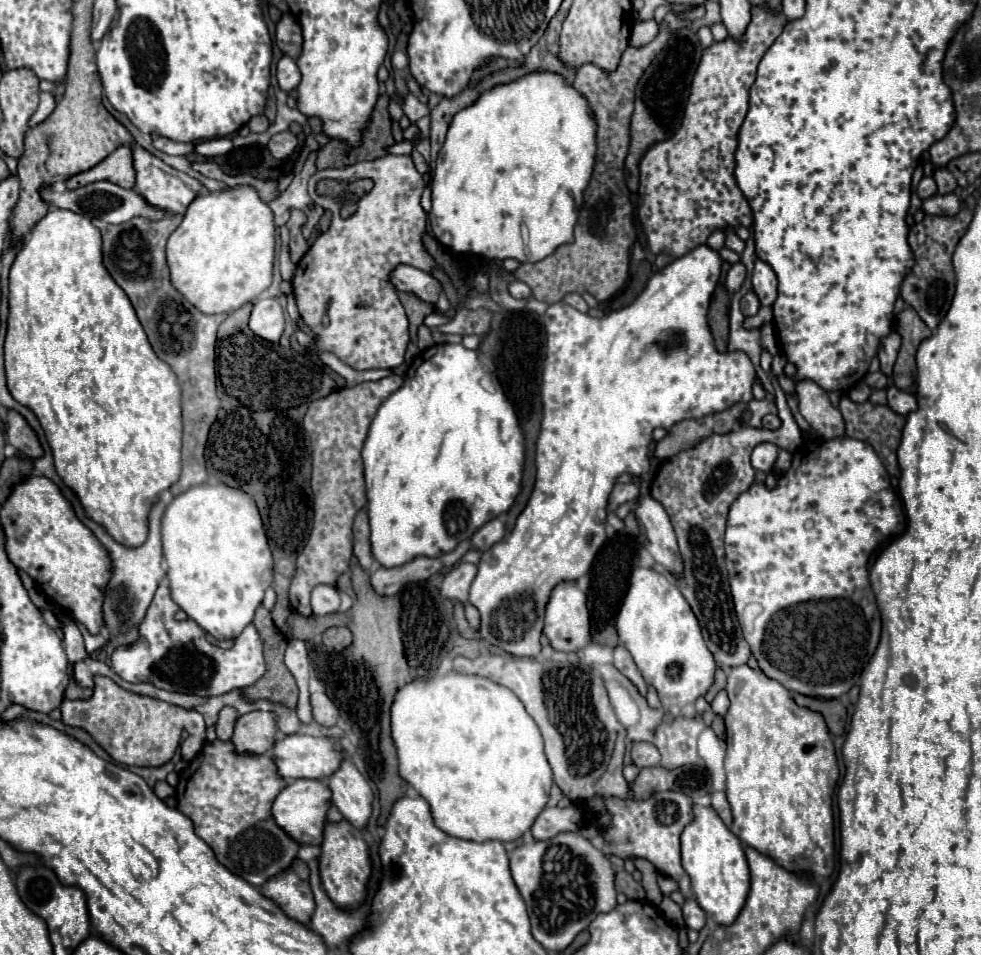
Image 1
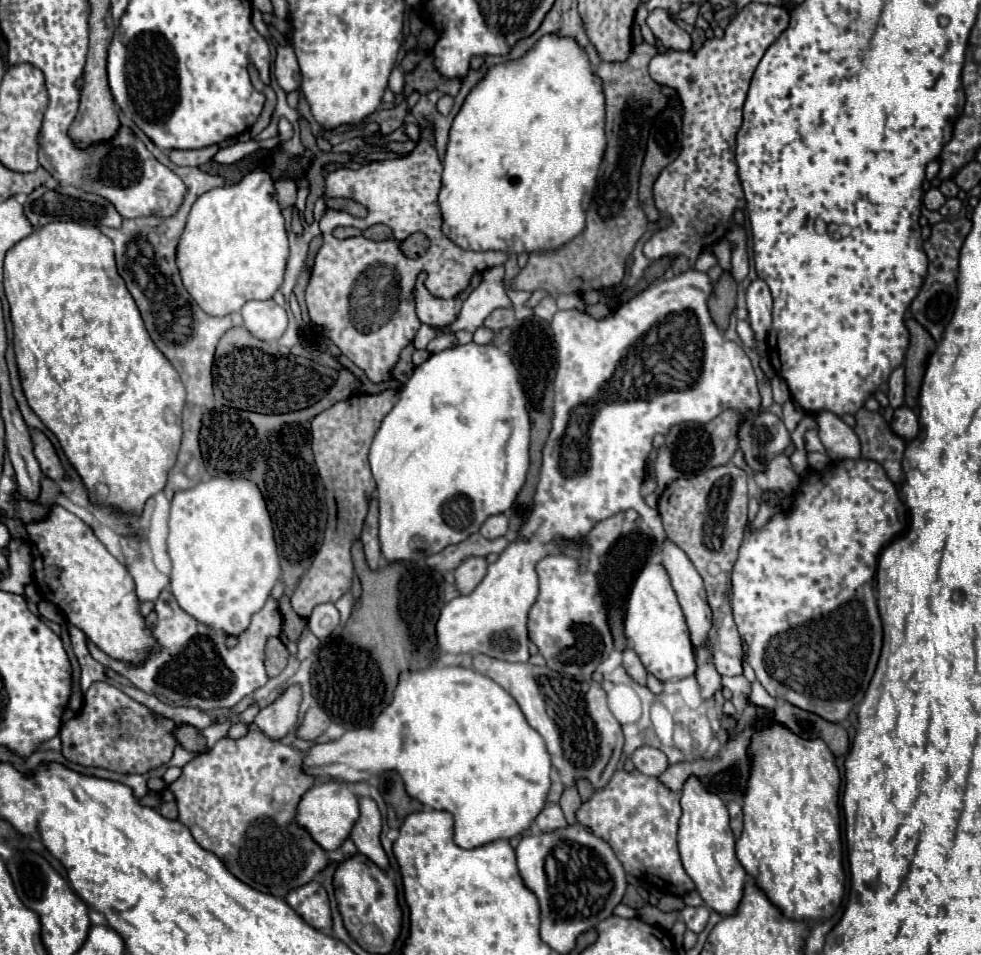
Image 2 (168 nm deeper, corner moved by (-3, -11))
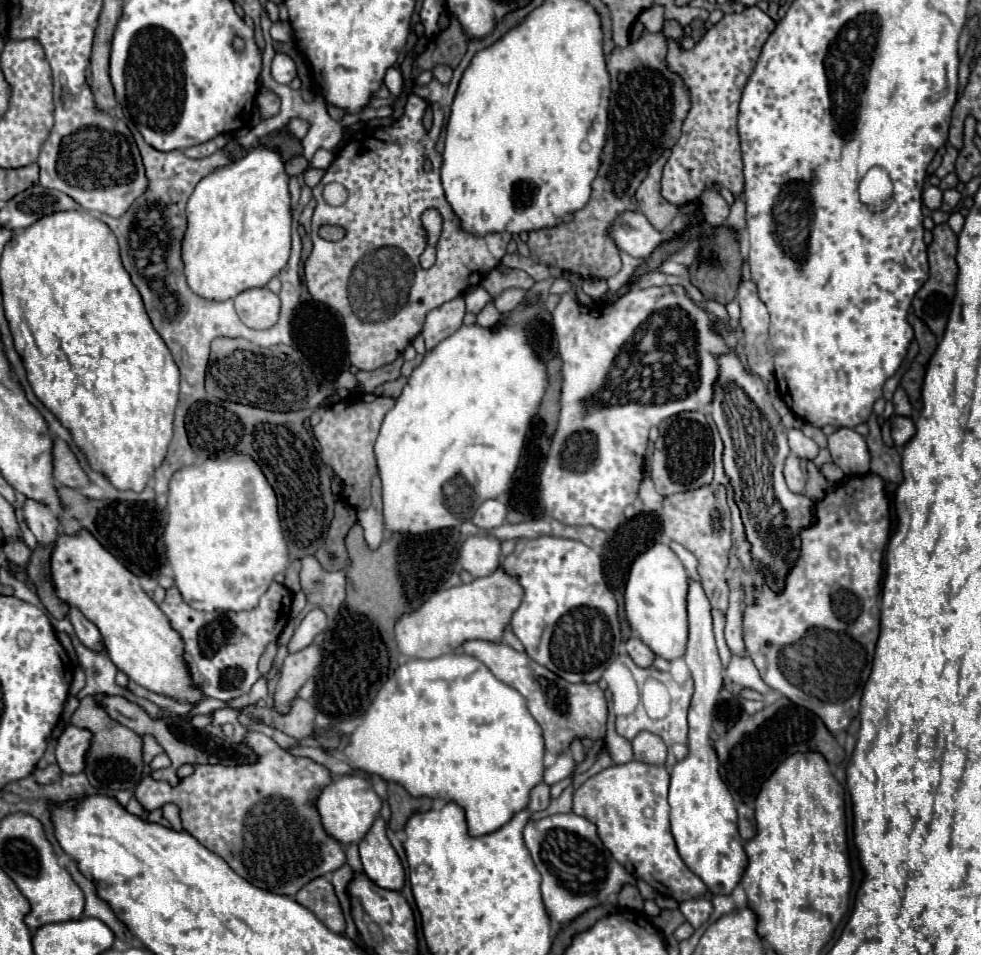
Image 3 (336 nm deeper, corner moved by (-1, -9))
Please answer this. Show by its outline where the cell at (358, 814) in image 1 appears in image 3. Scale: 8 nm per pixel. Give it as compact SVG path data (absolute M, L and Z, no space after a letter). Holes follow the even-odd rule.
M377 817L365 839L359 843L365 875L381 889L401 891L405 885L403 863L385 835L385 821Z

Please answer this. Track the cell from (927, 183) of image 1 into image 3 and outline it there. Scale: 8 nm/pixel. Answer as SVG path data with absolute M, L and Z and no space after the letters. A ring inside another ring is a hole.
M927 187L923 191L923 203L927 209L935 211L941 207L941 201L943 201L943 195L941 195L941 189L939 187Z

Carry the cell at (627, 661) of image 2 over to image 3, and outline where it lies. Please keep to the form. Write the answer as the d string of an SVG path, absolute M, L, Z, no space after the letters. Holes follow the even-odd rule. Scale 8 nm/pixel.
M633 635L633 637L625 643L625 647L627 647L627 653L631 655L631 659L633 659L639 667L651 667L651 665L653 665L655 655L653 655L653 651L651 651L645 643L641 643L639 637Z

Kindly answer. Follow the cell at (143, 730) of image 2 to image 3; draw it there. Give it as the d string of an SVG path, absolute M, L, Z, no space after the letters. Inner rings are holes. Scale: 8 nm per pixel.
M67 725L63 735L57 739L57 765L63 773L75 775L81 773L85 767L85 753L91 743L91 733L87 729L79 729Z

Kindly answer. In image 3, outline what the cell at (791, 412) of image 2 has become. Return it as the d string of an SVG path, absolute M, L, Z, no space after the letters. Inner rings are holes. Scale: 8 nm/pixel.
M789 431L789 447L791 447L791 453L795 453L803 461L813 461L819 453L817 443L809 437L803 437L801 431Z

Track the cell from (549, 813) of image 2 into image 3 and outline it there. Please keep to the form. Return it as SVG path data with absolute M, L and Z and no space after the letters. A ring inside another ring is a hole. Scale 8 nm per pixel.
M541 781L539 785L533 787L531 797L529 797L529 809L531 811L543 811L549 805L549 785L545 781Z

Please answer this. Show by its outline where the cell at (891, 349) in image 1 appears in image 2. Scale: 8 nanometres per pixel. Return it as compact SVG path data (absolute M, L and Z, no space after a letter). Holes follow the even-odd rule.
M899 365L893 373L891 373L891 377L889 377L889 405L893 407L893 409L897 409L897 407L901 407L903 405L903 383L905 383L905 379L903 379L903 365Z

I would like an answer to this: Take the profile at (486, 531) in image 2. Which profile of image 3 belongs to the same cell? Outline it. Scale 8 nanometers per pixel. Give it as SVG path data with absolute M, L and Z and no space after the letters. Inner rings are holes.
M487 499L485 503L481 503L481 507L475 511L473 515L473 523L481 529L495 529L499 525L505 523L505 515L507 515L507 507L499 501L499 499Z

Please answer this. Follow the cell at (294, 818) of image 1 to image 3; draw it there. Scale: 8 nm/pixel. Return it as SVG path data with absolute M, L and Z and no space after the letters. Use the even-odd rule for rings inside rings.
M345 775L331 781L331 785L327 785L317 799L317 809L325 831L343 845L359 843L367 835L367 831L371 829L373 821L381 811L381 805L383 805L383 799L375 793L373 785L367 779L357 775Z

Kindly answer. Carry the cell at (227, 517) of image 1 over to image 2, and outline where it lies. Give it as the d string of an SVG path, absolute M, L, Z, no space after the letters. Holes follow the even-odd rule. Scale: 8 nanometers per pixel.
M213 477L209 481L201 481L199 485L195 485L193 489L187 491L179 491L175 493L173 501L171 501L171 513L169 513L169 535L167 535L167 551L171 555L171 563L173 563L173 571L171 571L171 593L175 595L179 607L195 617L199 623L203 625L211 625L211 629L225 633L225 635L241 635L251 617L265 605L267 597L271 595L273 585L279 581L281 569L279 569L279 555L277 555L277 545L275 545L275 537L273 537L273 527L271 527L271 519L263 501L263 495L259 493L257 485L247 481L247 479L221 479L221 477Z

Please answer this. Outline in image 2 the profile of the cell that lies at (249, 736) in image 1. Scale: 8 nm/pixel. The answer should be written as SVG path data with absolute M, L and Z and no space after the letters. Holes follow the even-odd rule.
M291 687L275 703L261 709L253 723L271 741L281 741L297 723L299 703L301 703L301 689Z

